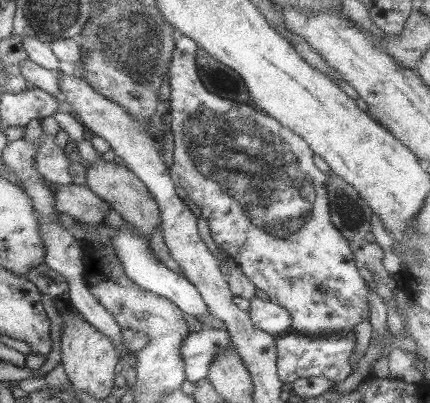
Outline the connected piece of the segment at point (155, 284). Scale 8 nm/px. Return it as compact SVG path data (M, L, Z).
M108 210L103 225L111 225L116 228L112 243L114 244L118 259L123 265L123 272L125 272L127 278L131 279L141 288L149 290L149 292L172 300L185 314L191 314L191 316L195 317L201 316L202 314L210 314L208 306L205 304L205 301L195 286L193 286L185 276L172 272L159 261L153 253L153 250L149 247L145 236L134 230L123 220L120 214L117 214L114 210Z

